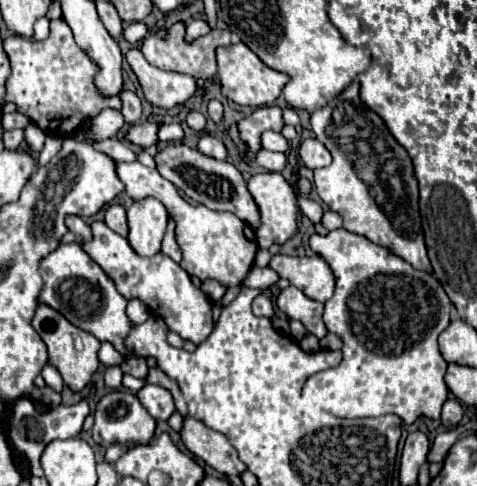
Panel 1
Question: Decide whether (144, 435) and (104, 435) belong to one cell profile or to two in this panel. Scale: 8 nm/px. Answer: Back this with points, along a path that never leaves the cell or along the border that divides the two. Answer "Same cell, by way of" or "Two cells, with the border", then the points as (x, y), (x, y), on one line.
Same cell, by way of (134, 433)

